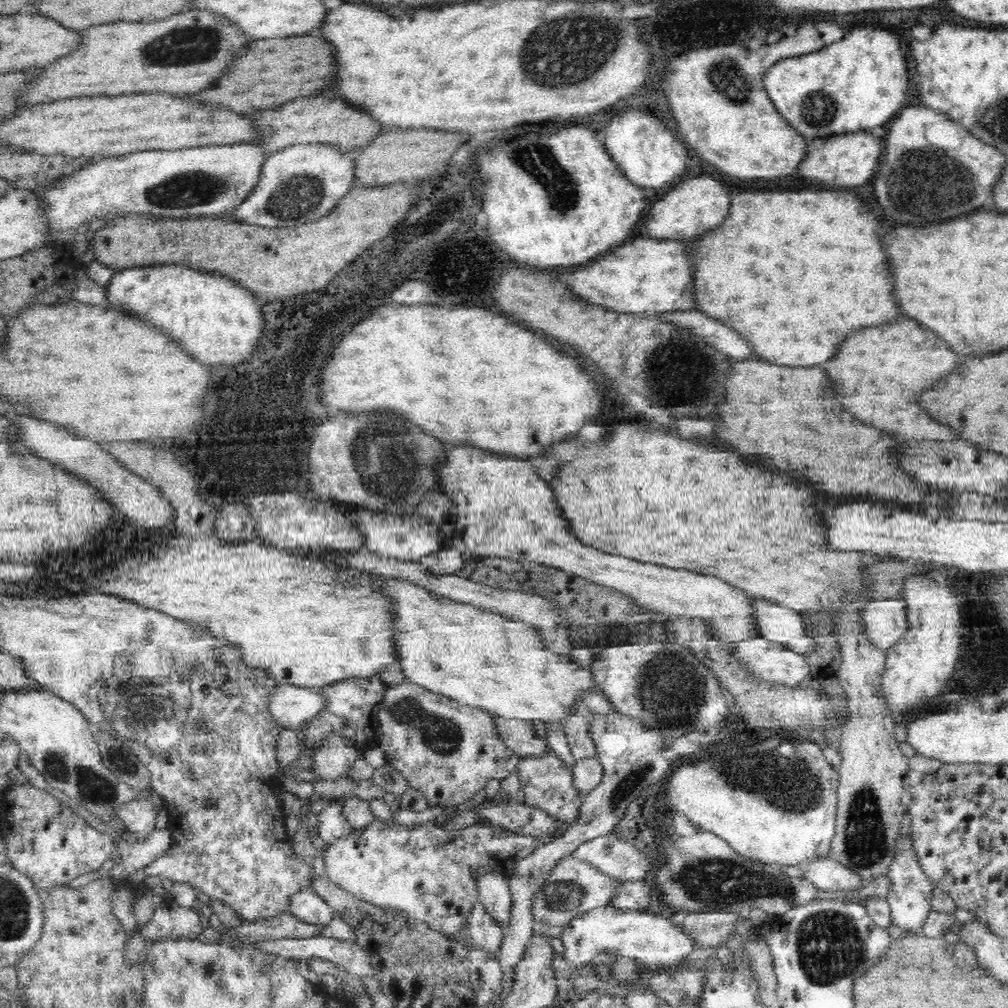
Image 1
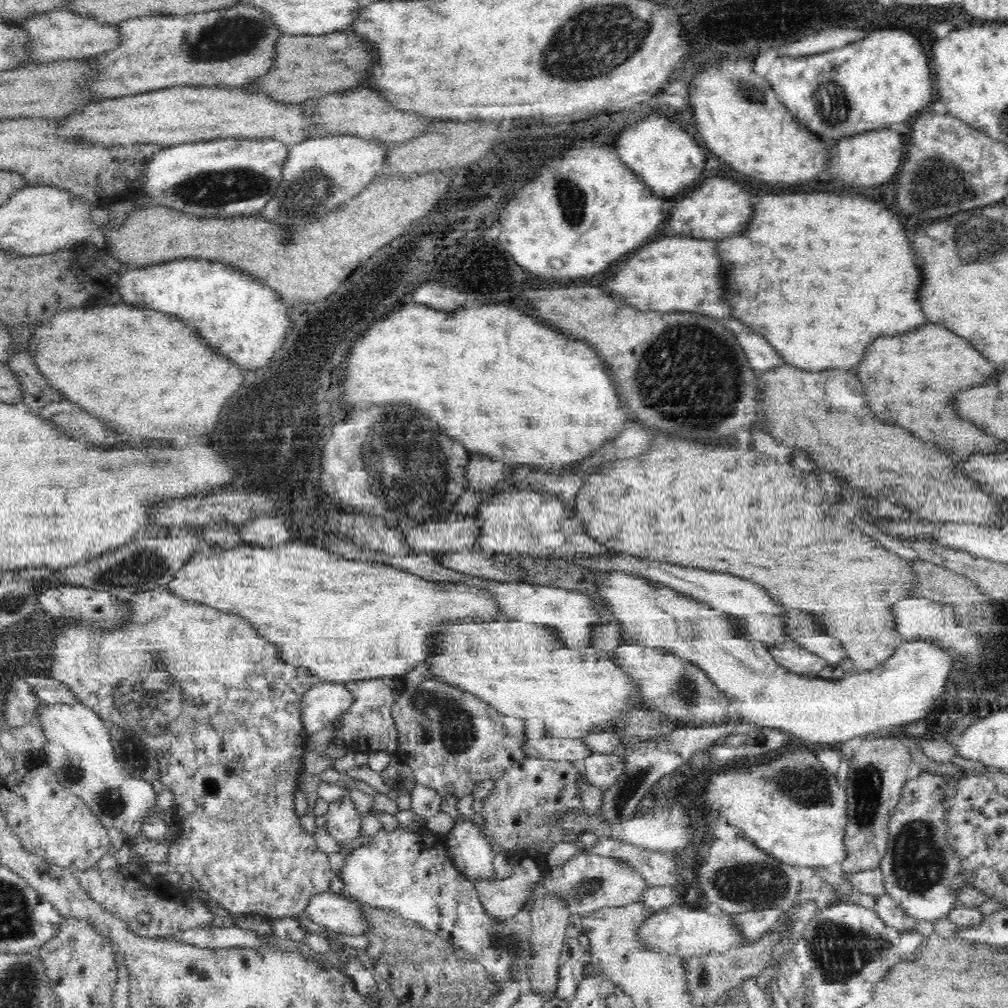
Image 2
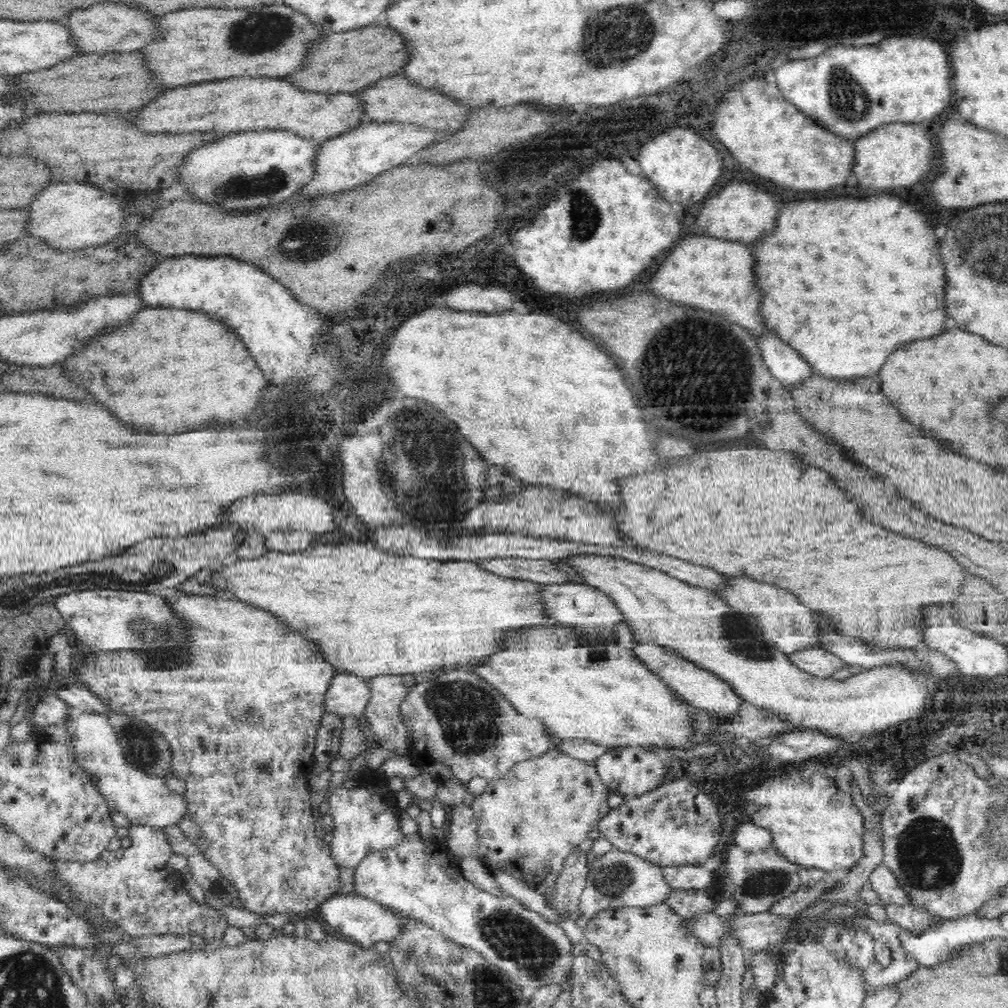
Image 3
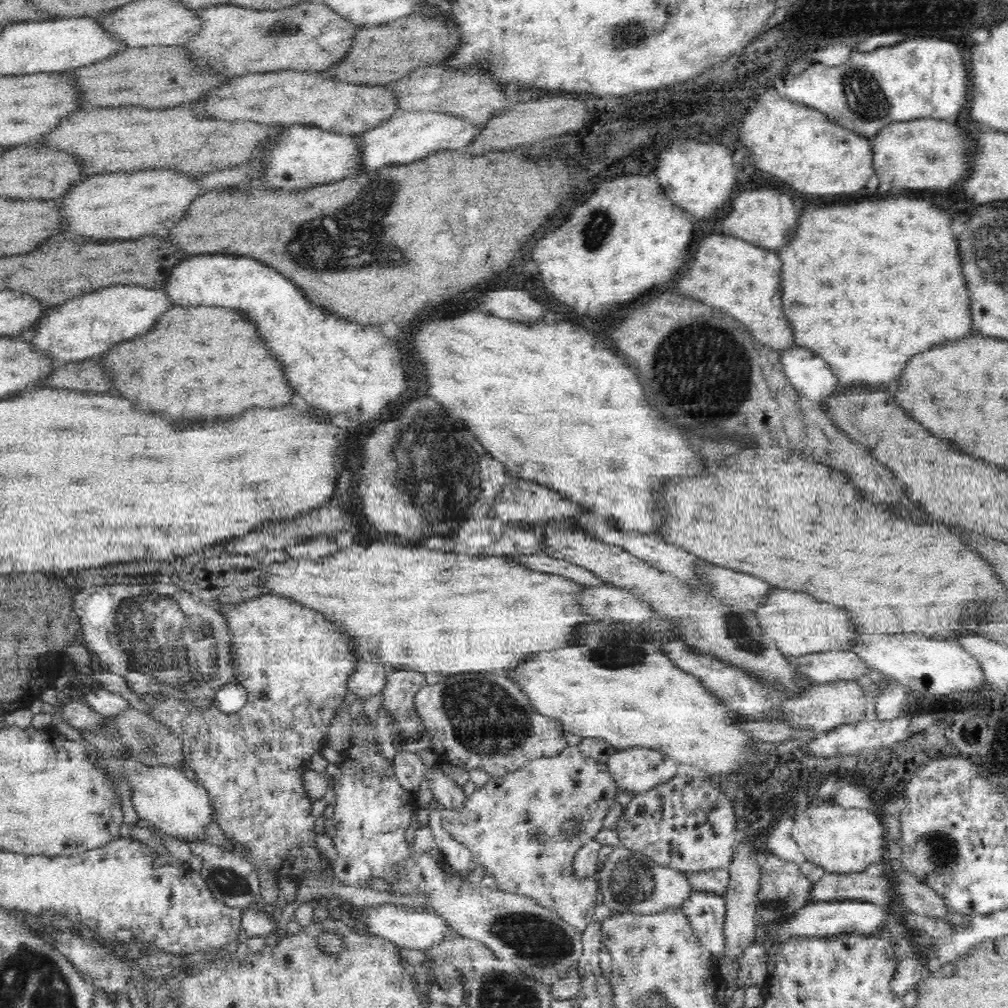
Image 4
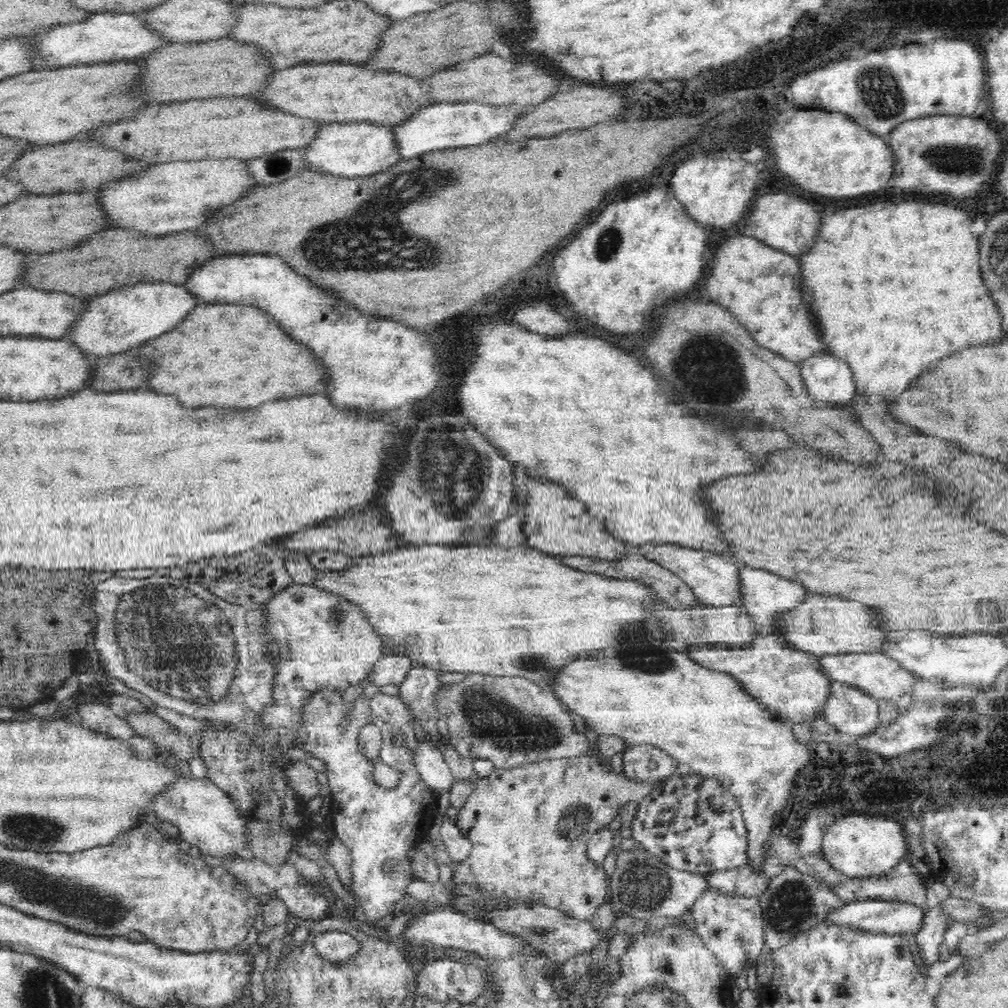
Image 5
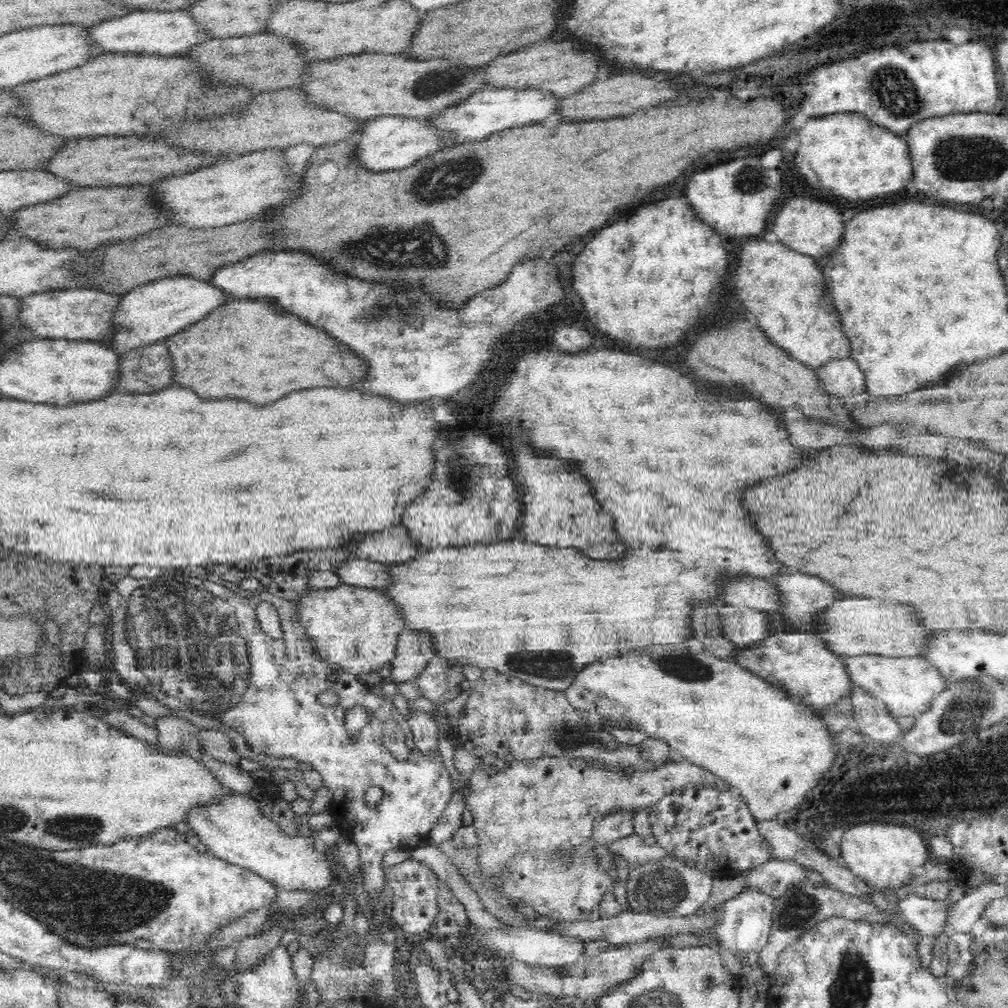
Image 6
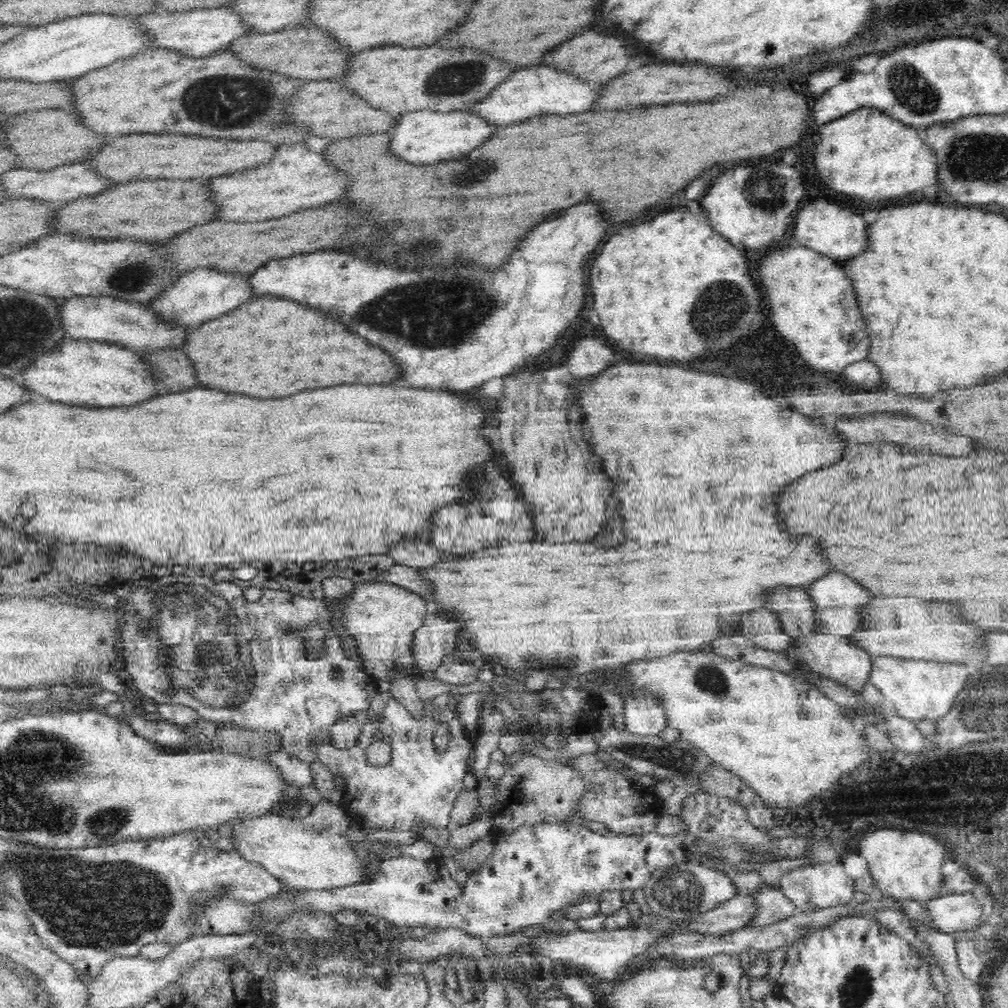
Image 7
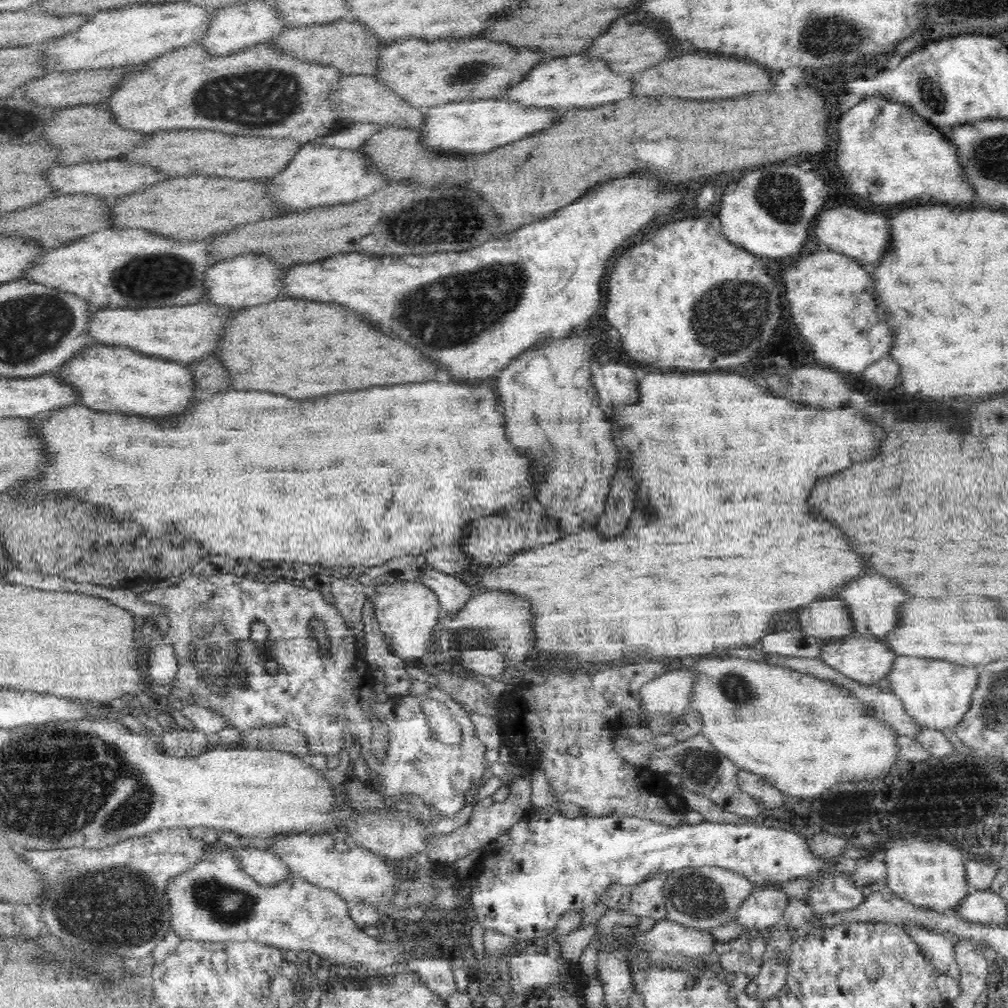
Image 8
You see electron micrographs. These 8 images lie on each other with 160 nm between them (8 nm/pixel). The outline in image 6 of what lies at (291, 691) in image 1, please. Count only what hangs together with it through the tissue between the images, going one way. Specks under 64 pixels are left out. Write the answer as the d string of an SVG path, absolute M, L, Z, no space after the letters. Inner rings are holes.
M405 630L398 638L397 656L392 660L391 679L394 682L412 681L420 676L437 656L434 636L426 630Z

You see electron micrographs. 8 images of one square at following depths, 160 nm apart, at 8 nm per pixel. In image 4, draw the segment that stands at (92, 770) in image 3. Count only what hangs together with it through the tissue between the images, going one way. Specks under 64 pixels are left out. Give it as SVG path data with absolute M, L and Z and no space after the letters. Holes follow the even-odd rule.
M129 758L120 759L113 770L128 780L132 804L141 824L156 826L163 834L184 840L187 844L206 840L208 826L214 824L216 809L208 789L198 781L188 780L182 767L148 767Z

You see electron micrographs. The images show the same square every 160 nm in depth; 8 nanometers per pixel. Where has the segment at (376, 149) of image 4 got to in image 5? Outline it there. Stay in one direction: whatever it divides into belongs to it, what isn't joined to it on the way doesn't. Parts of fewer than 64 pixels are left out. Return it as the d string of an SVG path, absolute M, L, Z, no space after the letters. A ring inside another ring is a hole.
M474 99L456 102L438 102L430 108L418 110L412 117L401 125L394 127L394 133L400 143L400 153L409 159L427 152L458 147L476 146L484 144L504 132L510 132L516 122L520 120L528 106L510 103L509 105L488 105Z

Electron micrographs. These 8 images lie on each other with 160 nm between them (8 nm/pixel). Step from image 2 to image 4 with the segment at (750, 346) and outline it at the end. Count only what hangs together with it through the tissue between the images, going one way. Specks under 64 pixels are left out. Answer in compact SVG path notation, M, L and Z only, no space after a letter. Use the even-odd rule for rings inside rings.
M790 348L790 350L780 351L779 354L790 383L800 392L800 395L809 398L810 401L828 403L830 396L838 394L842 389L837 375L832 370L832 365L809 348Z

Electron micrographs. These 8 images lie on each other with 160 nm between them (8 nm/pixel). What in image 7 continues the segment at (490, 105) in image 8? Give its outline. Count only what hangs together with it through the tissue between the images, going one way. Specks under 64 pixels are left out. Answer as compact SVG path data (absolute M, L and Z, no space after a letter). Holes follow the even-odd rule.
M468 108L449 111L432 109L415 110L398 117L398 130L392 135L390 149L412 164L436 164L442 161L460 160L491 140L503 128L482 117L478 111Z

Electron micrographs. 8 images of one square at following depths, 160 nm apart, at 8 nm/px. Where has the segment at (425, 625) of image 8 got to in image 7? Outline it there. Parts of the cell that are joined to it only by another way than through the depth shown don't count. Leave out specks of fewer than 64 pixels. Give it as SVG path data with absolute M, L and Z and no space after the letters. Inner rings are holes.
M382 581L381 583L355 583L352 598L344 606L339 606L337 602L334 602L334 606L338 608L338 610L334 610L334 616L337 615L338 621L346 630L345 634L356 640L360 657L364 661L374 659L389 663L402 656L415 654L414 634L420 626L424 626L424 620L428 616L431 604L422 595L416 594L406 587Z

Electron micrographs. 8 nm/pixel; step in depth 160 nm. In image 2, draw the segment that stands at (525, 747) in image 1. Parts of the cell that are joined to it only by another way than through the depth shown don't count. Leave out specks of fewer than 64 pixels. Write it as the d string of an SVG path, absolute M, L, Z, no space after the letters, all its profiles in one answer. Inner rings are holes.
M545 736L542 739L528 739L524 742L526 756L560 759L581 765L584 758L592 756L594 751L582 739L565 739L562 737Z

